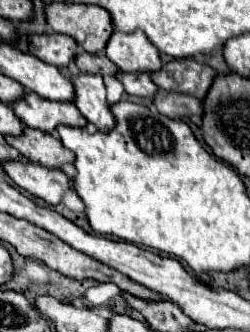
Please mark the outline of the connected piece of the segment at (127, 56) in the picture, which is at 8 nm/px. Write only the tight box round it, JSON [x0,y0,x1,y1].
[104,30,162,72]

